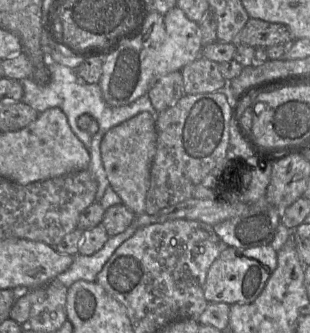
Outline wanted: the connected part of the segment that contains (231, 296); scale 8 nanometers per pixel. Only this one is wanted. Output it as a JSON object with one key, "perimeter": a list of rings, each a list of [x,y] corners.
{"perimeter":[[[271,245],[248,249],[227,247],[211,264],[204,283],[204,297],[208,303],[227,303],[229,306],[253,302],[277,267],[277,251]]]}

